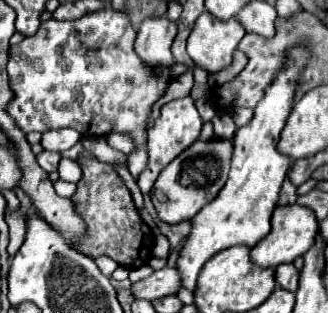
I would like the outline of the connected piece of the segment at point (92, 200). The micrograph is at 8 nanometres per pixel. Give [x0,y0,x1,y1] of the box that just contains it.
[71,156,153,270]

